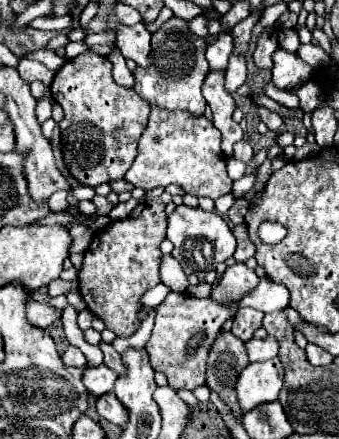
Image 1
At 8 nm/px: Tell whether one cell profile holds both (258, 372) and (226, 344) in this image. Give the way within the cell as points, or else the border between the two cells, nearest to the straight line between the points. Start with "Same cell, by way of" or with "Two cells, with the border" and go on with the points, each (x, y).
Two cells, with the border (243, 414), (241, 414), (238, 407), (234, 385), (238, 375), (240, 375), (240, 371), (243, 371), (244, 367), (249, 365), (249, 362)

